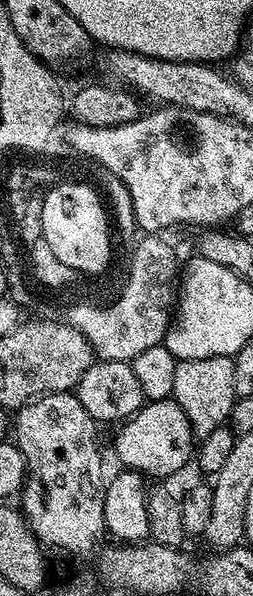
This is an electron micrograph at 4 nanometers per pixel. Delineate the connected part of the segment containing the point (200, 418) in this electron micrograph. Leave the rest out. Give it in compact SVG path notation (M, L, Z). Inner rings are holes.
M213 356L178 361L173 370L171 396L181 406L181 410L185 410L185 418L189 418L191 431L196 437L213 434L213 430L228 423L231 408L237 399L234 359L229 356Z

